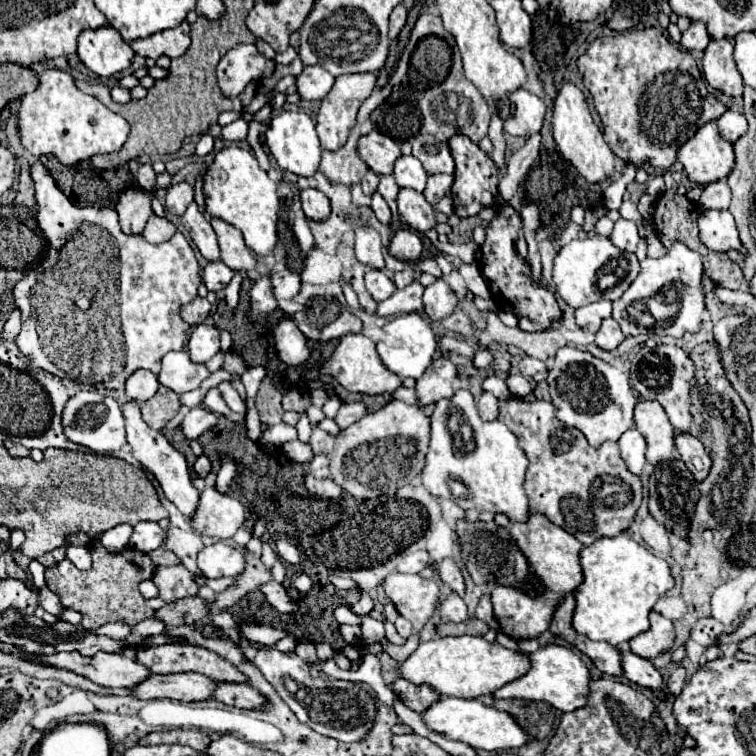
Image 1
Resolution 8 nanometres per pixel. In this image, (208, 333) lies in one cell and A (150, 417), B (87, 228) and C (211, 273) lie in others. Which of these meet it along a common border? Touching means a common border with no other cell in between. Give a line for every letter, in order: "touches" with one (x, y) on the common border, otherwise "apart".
A: apart
B: touches (188, 338)
C: apart

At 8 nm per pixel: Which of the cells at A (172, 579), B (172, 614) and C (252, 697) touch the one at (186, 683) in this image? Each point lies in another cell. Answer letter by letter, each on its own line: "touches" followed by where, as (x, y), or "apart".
A: apart
B: apart
C: touches (212, 690)

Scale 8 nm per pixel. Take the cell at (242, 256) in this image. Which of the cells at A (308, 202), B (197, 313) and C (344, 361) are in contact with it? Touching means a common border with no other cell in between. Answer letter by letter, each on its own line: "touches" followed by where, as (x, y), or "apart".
A: apart
B: apart
C: apart

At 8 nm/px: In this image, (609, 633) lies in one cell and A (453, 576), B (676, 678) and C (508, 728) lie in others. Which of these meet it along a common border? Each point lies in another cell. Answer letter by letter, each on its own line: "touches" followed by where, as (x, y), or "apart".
A: apart
B: apart
C: apart

